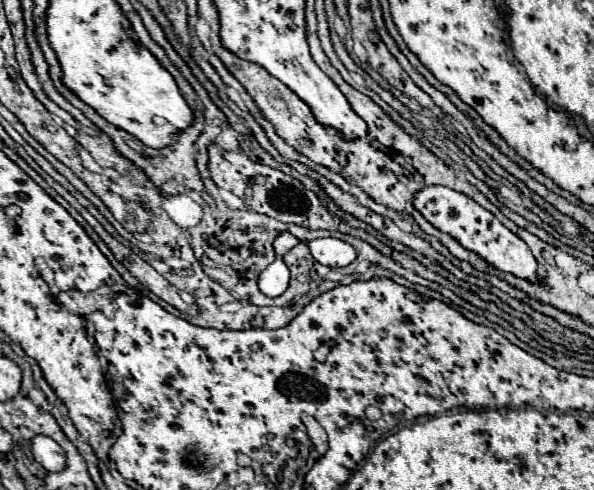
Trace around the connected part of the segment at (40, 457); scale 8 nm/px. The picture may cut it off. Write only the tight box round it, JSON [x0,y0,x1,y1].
[32,434,66,472]

